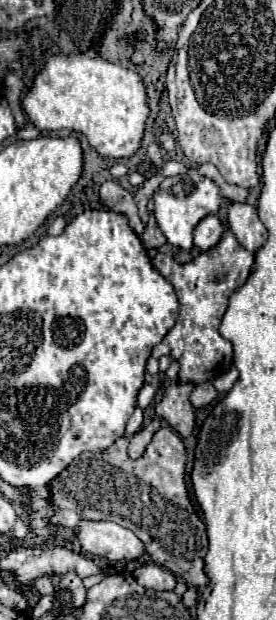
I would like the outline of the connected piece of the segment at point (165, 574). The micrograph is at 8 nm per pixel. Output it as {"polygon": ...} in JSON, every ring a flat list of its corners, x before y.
{"polygon":[[146,564,146,566,136,568,134,578,144,588,152,588,152,590,174,590,176,586,174,574,158,564]]}

